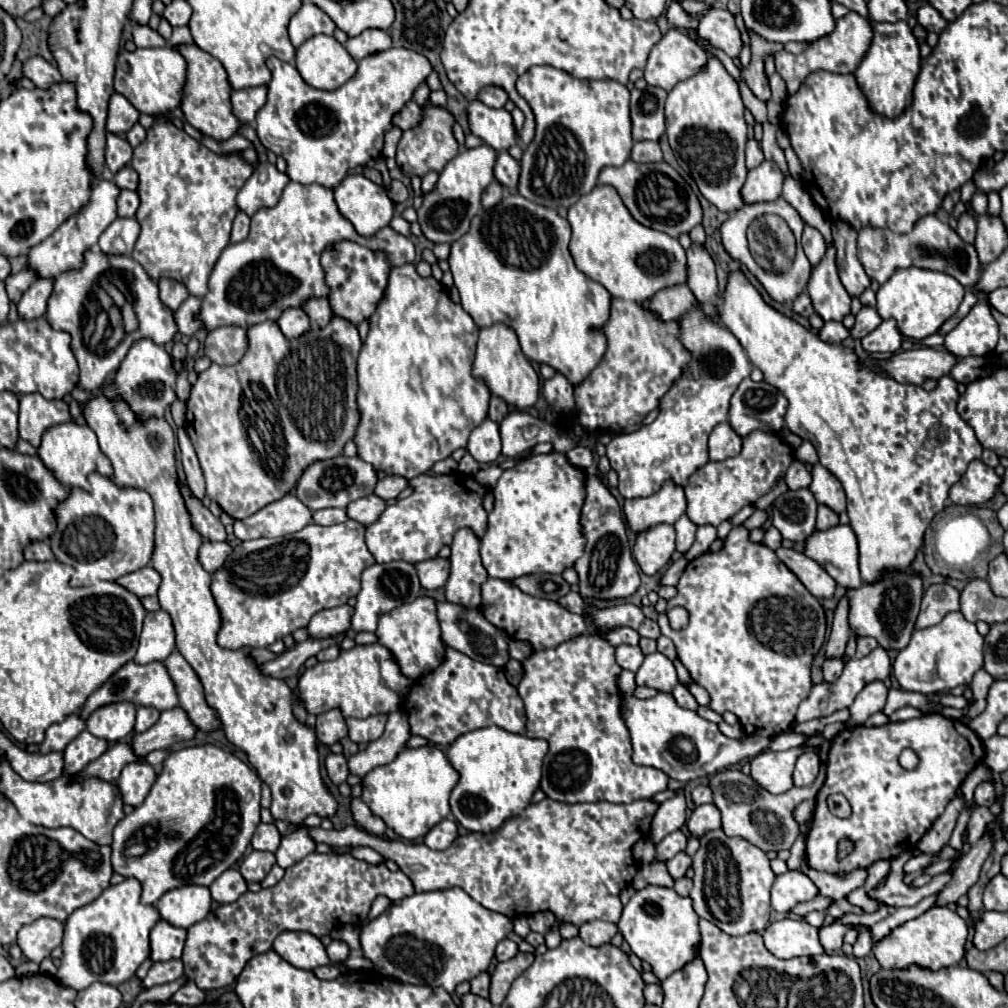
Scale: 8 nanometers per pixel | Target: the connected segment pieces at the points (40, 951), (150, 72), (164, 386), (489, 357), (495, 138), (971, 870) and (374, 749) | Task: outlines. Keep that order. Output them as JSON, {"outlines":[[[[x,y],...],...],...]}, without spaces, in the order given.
{"outlines":[[[[41,917],[29,925],[23,925],[17,935],[23,955],[33,963],[41,963],[45,957],[49,957],[51,951],[61,945],[61,941],[63,923],[51,917]]],[[[171,47],[137,49],[133,53],[123,51],[117,57],[115,91],[125,95],[141,113],[155,117],[171,109],[177,109],[183,101],[185,81],[187,81],[187,61],[179,51]]],[[[141,339],[133,343],[121,367],[117,369],[111,385],[107,385],[103,393],[107,397],[121,395],[131,405],[131,409],[135,413],[143,413],[143,417],[163,417],[165,409],[177,399],[173,389],[175,379],[177,379],[177,373],[173,369],[171,355],[161,345],[155,345],[151,339]]],[[[495,323],[479,331],[473,375],[481,377],[493,395],[505,399],[509,405],[517,409],[535,405],[539,397],[539,375],[533,369],[533,365],[527,361],[527,357],[523,357],[523,351],[519,349],[519,339],[515,337],[515,331],[509,325]]],[[[471,101],[467,107],[467,121],[471,133],[495,151],[507,151],[517,143],[511,113],[505,109],[491,109],[481,101]]],[[[981,837],[977,841],[977,845],[973,845],[969,849],[969,853],[959,861],[951,881],[943,887],[943,891],[937,895],[935,905],[939,907],[947,907],[949,903],[957,903],[957,899],[961,895],[965,895],[969,891],[969,887],[979,879],[979,871],[983,861],[987,859],[987,855],[991,853],[993,843],[989,837]]],[[[399,711],[389,713],[383,737],[371,741],[365,751],[359,751],[357,755],[349,757],[349,771],[353,775],[363,777],[371,769],[391,763],[397,757],[397,753],[403,747],[407,747],[409,739],[411,739],[411,725],[407,725],[407,717]]]]}

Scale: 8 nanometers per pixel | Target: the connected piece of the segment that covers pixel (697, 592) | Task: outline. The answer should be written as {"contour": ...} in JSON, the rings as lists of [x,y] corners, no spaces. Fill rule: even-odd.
{"contour":[[[735,525],[729,531],[729,535],[723,541],[723,547],[719,551],[715,551],[715,553],[707,551],[707,553],[703,553],[697,559],[687,563],[687,567],[685,567],[685,571],[683,571],[683,575],[679,579],[679,585],[677,585],[677,595],[667,601],[667,607],[685,607],[689,611],[689,625],[685,629],[679,629],[679,631],[671,629],[667,617],[659,617],[657,623],[661,627],[661,633],[675,643],[677,657],[687,667],[687,671],[691,673],[693,681],[709,691],[709,695],[711,695],[711,705],[709,707],[713,711],[721,713],[721,715],[725,711],[735,713],[739,717],[739,723],[741,723],[745,735],[759,733],[761,737],[773,737],[773,735],[779,735],[783,731],[787,731],[787,727],[795,721],[795,713],[797,713],[799,703],[803,699],[807,699],[807,695],[811,691],[811,663],[813,663],[813,657],[821,649],[823,639],[825,639],[825,611],[823,611],[821,603],[795,577],[795,573],[791,573],[791,569],[787,569],[787,565],[783,565],[783,561],[779,561],[777,553],[773,549],[769,549],[767,545],[763,545],[763,543],[753,543],[749,539],[749,529],[745,525]]]}

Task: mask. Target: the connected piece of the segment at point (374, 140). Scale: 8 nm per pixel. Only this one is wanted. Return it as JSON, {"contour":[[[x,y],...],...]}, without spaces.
{"contour":[[[387,49],[359,61],[357,75],[335,91],[321,91],[307,85],[297,67],[277,57],[267,59],[273,73],[267,85],[267,103],[257,113],[257,137],[275,155],[287,161],[287,177],[297,183],[319,183],[335,187],[349,171],[381,157],[385,133],[391,131],[393,117],[413,101],[415,89],[431,75],[427,57],[409,49]]]}

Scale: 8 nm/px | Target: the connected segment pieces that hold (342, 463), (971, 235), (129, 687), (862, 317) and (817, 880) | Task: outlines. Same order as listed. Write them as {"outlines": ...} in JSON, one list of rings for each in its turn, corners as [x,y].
{"outlines":[[[[333,457],[327,461],[315,461],[299,479],[297,497],[311,509],[325,509],[325,507],[347,507],[351,501],[367,497],[375,491],[377,473],[373,465],[367,465],[361,457]]],[[[963,213],[959,217],[959,225],[957,225],[957,233],[965,243],[973,243],[975,241],[975,217],[969,213]]],[[[129,661],[127,665],[123,665],[117,673],[113,673],[109,677],[109,681],[99,687],[89,699],[87,703],[83,705],[81,709],[81,717],[87,719],[91,711],[95,711],[97,707],[101,705],[107,705],[107,703],[117,703],[117,701],[131,701],[135,705],[147,705],[147,707],[155,707],[159,711],[165,711],[165,709],[173,709],[179,705],[179,697],[177,697],[177,691],[175,691],[175,685],[165,669],[163,663],[159,661],[153,661],[153,663],[147,663],[147,665],[139,665],[135,661]]],[[[863,307],[857,315],[855,315],[855,327],[851,329],[851,337],[863,339],[867,333],[871,333],[875,327],[879,327],[883,319],[879,317],[877,309],[873,307]]],[[[803,855],[801,859],[801,867],[799,867],[801,873],[807,873],[807,877],[817,885],[819,889],[819,895],[823,897],[829,897],[829,899],[845,899],[851,891],[863,887],[865,879],[867,879],[867,871],[865,869],[855,869],[851,873],[845,873],[845,875],[839,875],[839,873],[823,873],[823,871],[817,871],[817,869],[811,869],[807,865],[807,859]]]]}

